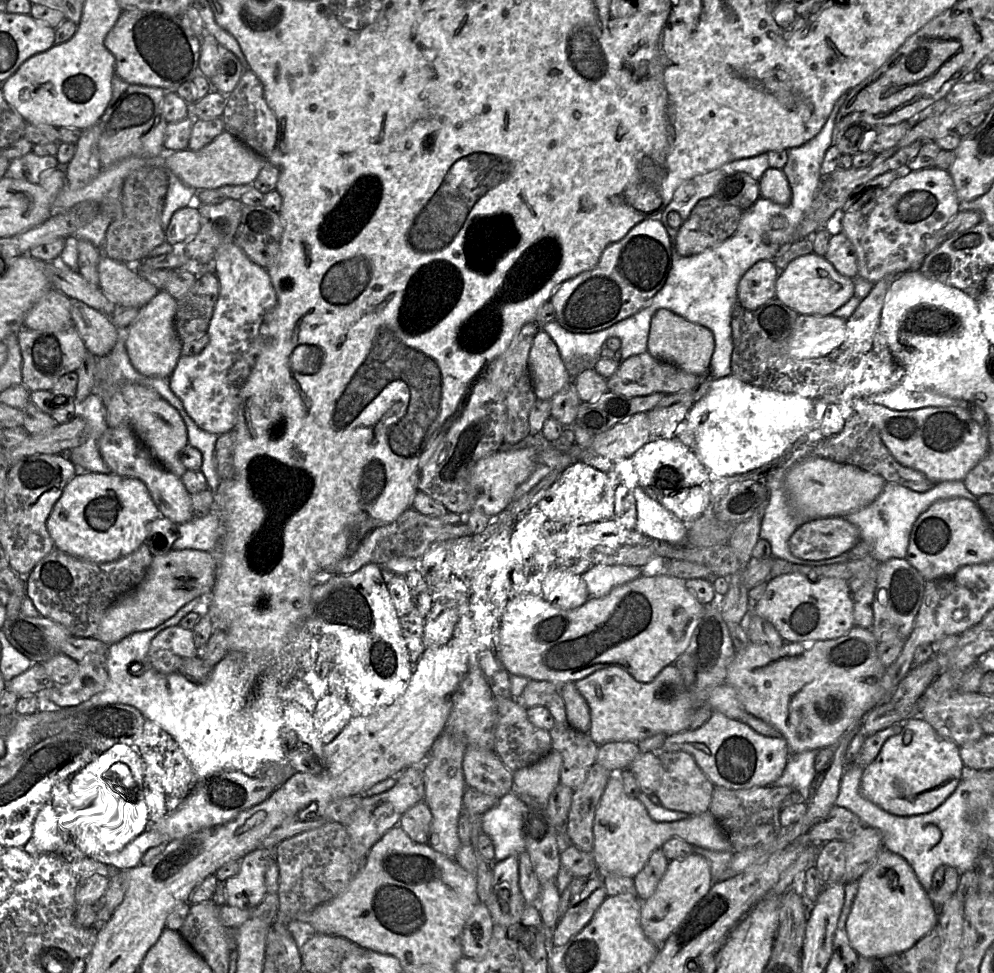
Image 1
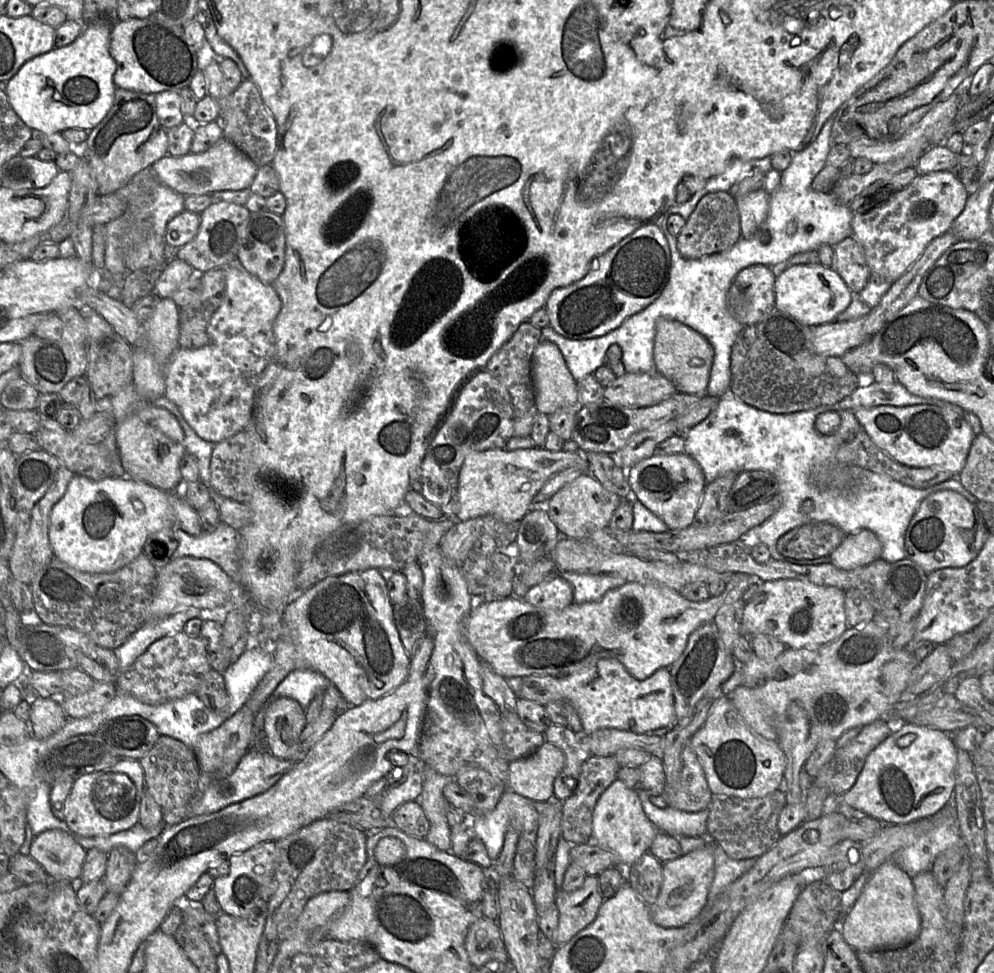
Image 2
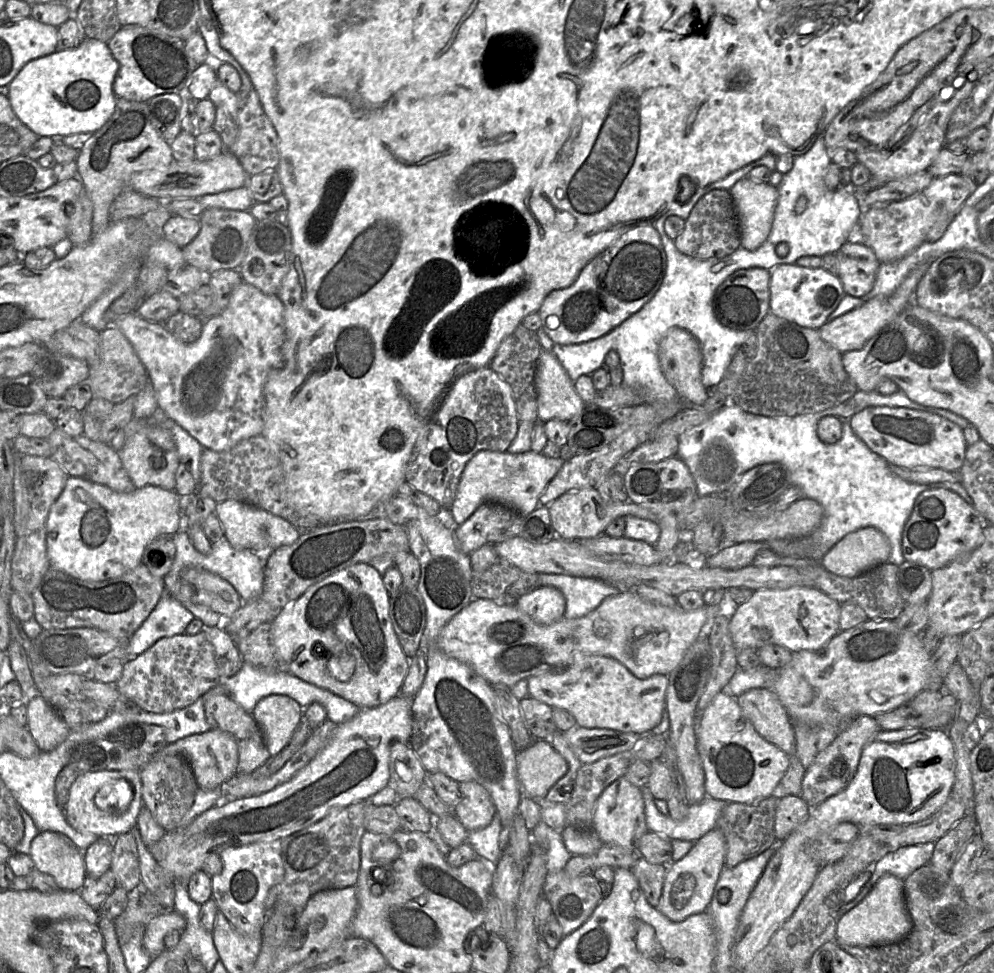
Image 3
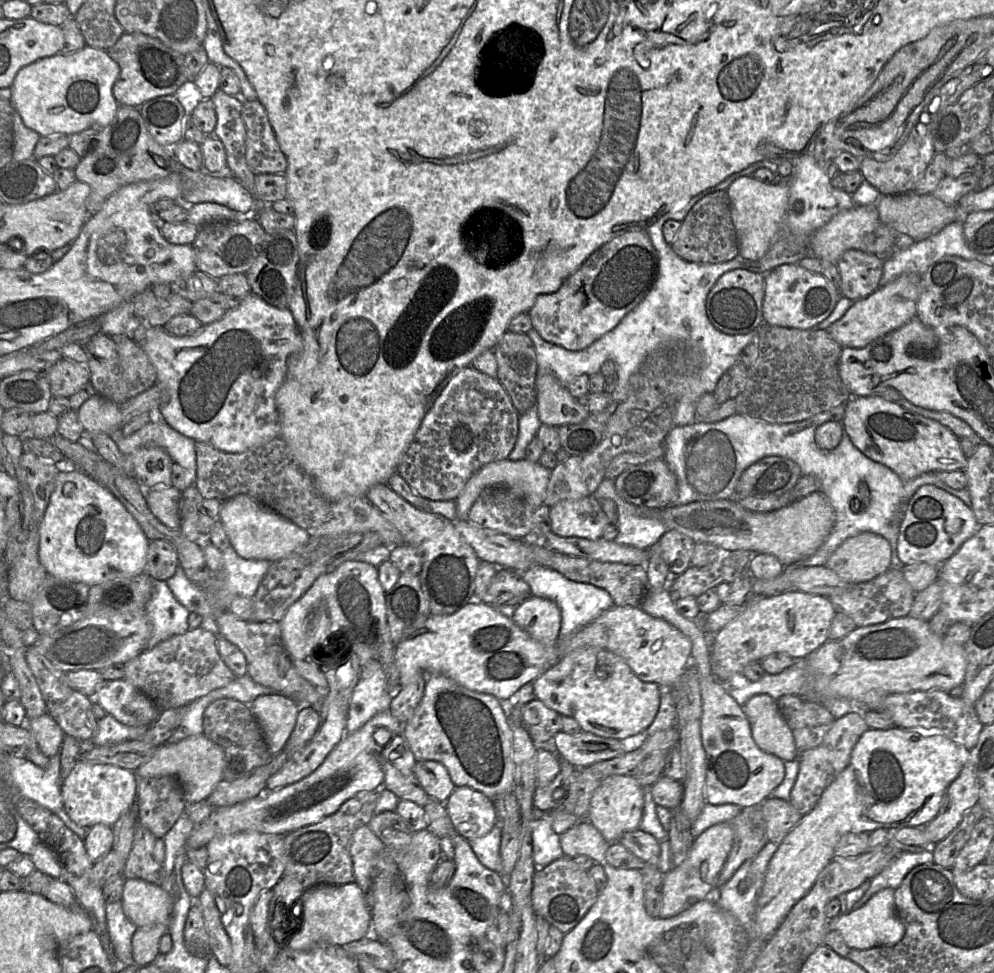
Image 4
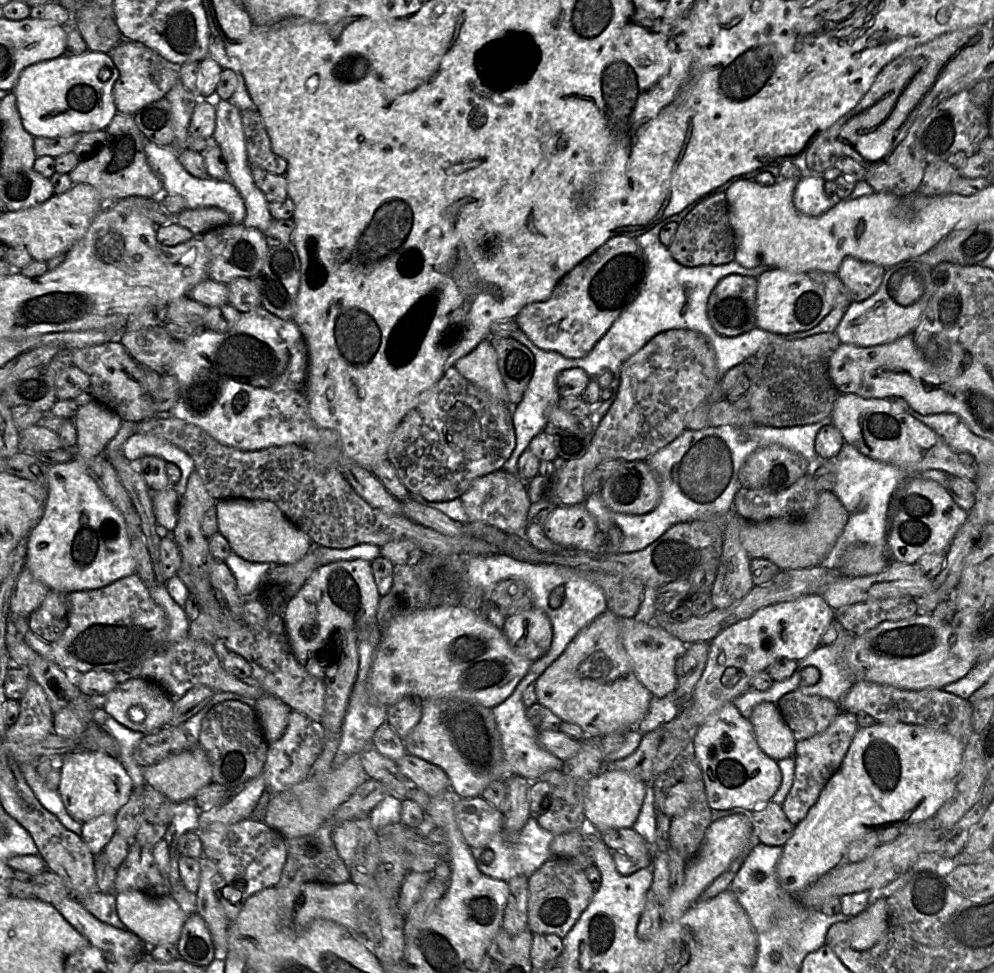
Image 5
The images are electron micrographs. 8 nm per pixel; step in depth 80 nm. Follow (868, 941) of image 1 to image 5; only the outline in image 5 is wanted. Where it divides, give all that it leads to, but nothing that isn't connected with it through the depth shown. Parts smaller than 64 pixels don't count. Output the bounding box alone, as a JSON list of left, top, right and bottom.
[849,898,888,951]

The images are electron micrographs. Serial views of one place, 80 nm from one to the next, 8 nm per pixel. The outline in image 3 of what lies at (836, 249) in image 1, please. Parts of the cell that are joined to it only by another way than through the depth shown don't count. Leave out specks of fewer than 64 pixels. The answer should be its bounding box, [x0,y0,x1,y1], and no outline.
[835,241,881,298]

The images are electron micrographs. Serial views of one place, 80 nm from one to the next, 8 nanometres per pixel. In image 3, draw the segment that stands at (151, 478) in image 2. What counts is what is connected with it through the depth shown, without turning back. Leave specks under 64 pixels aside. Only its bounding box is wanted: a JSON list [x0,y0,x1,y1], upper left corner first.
[118,425,180,491]

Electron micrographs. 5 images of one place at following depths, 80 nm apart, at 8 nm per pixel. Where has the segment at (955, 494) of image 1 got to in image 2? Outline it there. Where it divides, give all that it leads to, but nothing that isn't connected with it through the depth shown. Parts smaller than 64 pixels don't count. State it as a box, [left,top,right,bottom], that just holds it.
[807,470,977,563]

